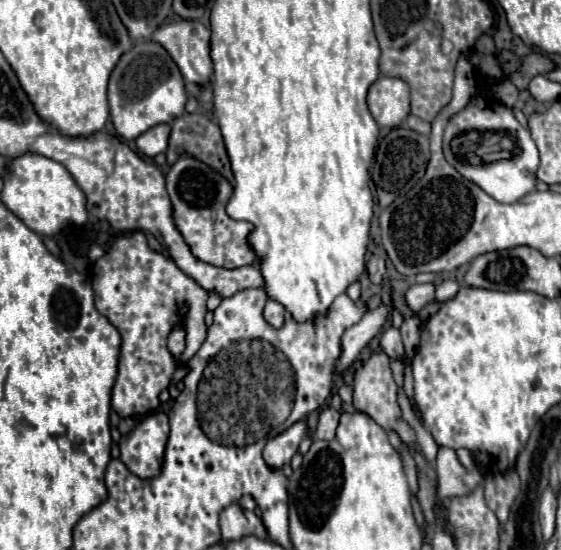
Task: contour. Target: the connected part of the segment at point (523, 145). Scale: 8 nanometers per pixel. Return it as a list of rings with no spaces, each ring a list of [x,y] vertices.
[[[478,98],[448,120],[444,130],[444,156],[466,180],[478,184],[502,204],[514,204],[536,190],[538,148],[530,132],[514,118],[512,110],[492,98]]]

